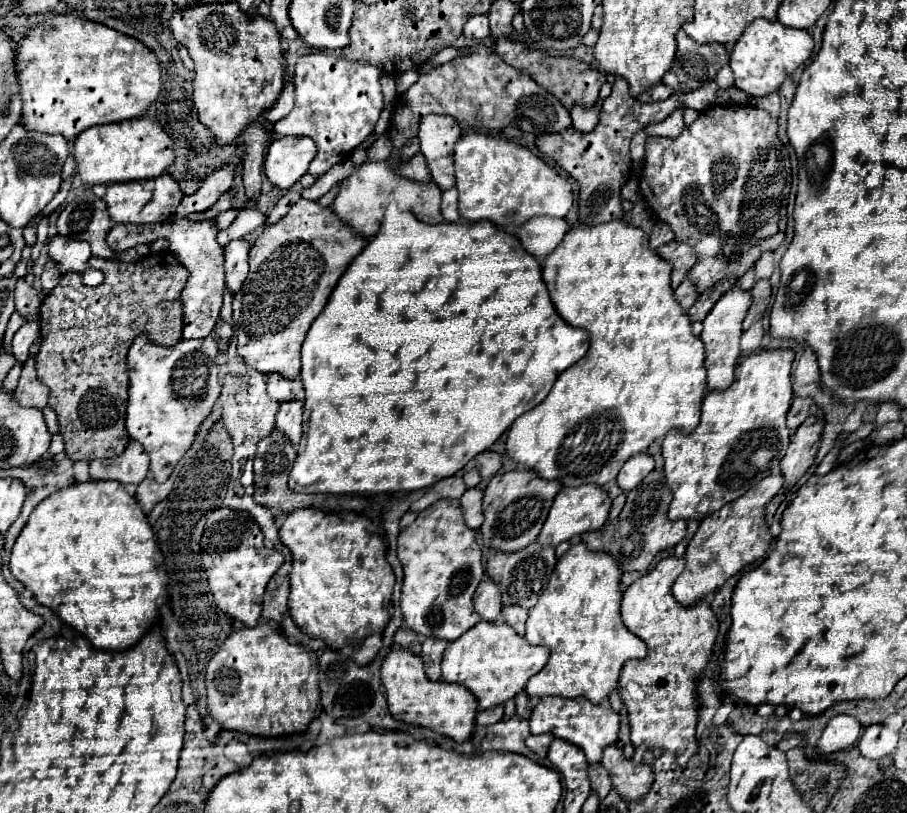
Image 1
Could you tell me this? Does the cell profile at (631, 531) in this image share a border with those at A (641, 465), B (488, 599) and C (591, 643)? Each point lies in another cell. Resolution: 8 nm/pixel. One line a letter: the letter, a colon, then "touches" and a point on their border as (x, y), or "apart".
A: touches (639, 483)
B: apart
C: touches (604, 552)

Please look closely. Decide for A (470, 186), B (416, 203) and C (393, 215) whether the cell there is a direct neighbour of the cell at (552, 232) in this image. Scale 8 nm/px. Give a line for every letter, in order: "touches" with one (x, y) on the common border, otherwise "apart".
A: touches (537, 217)
B: apart
C: touches (526, 250)

